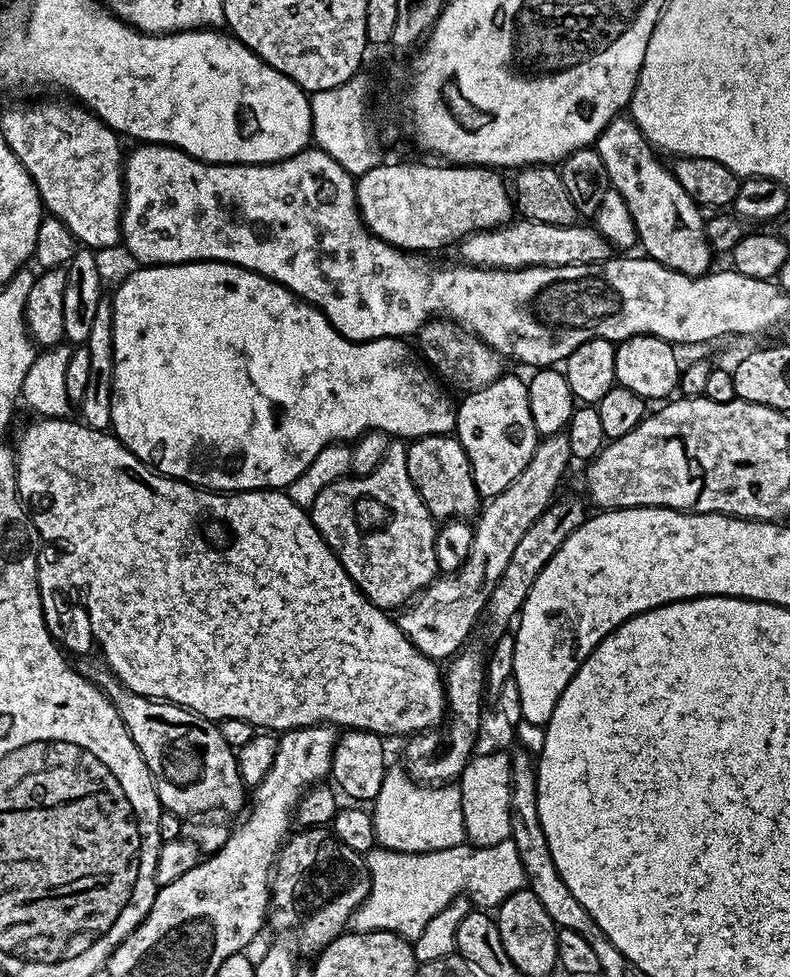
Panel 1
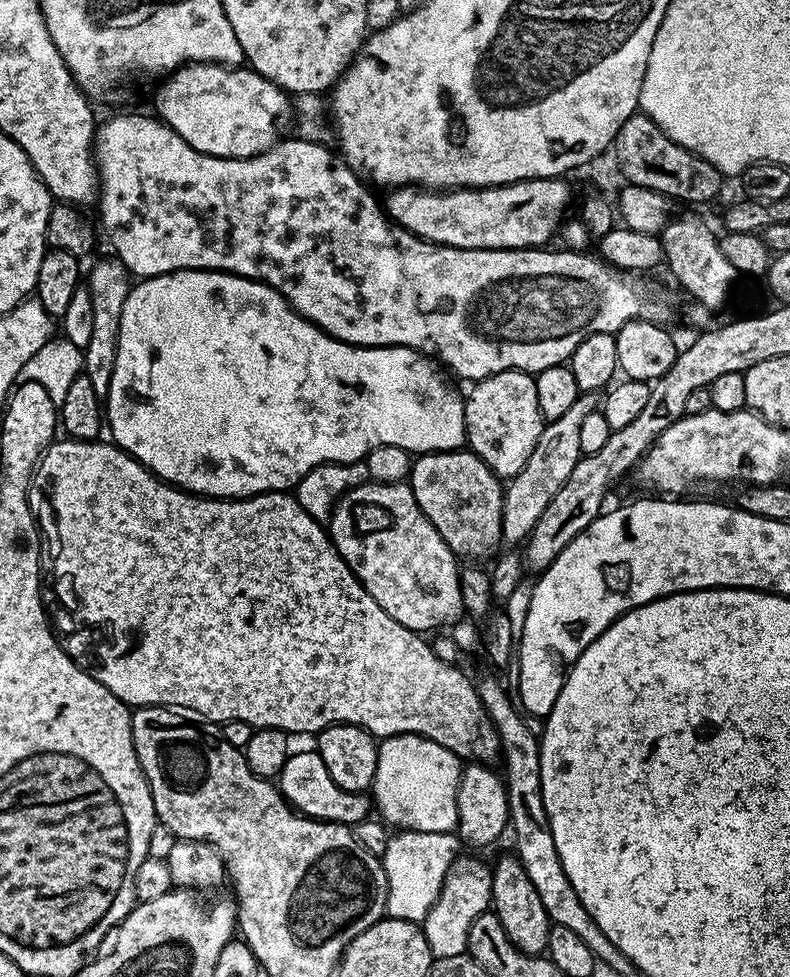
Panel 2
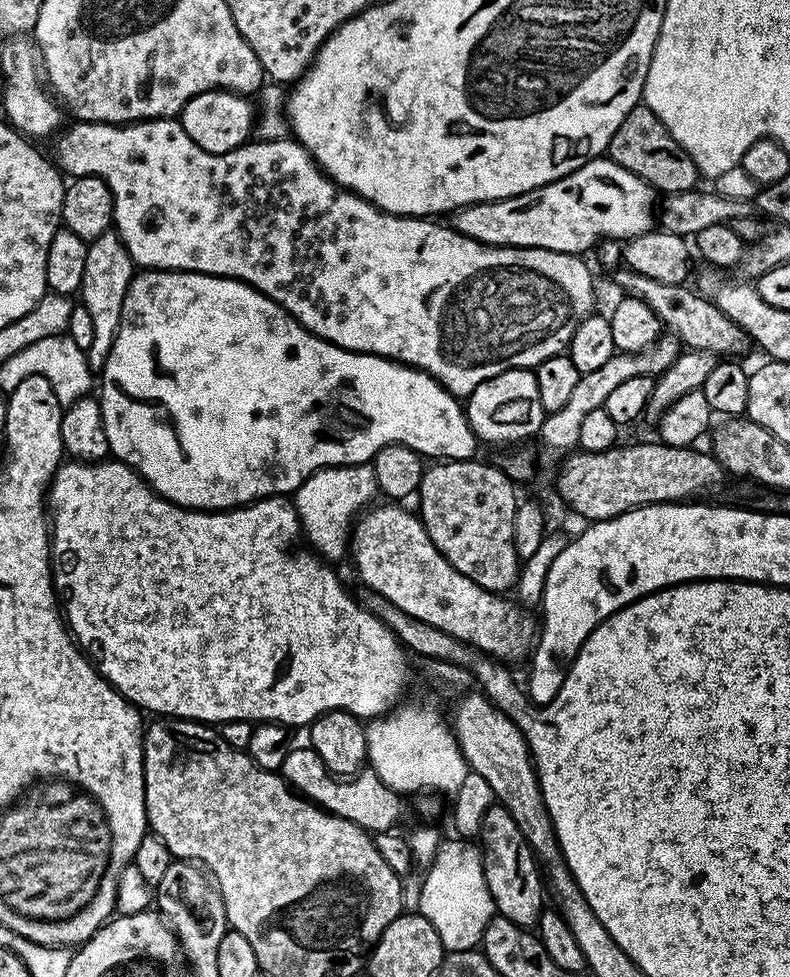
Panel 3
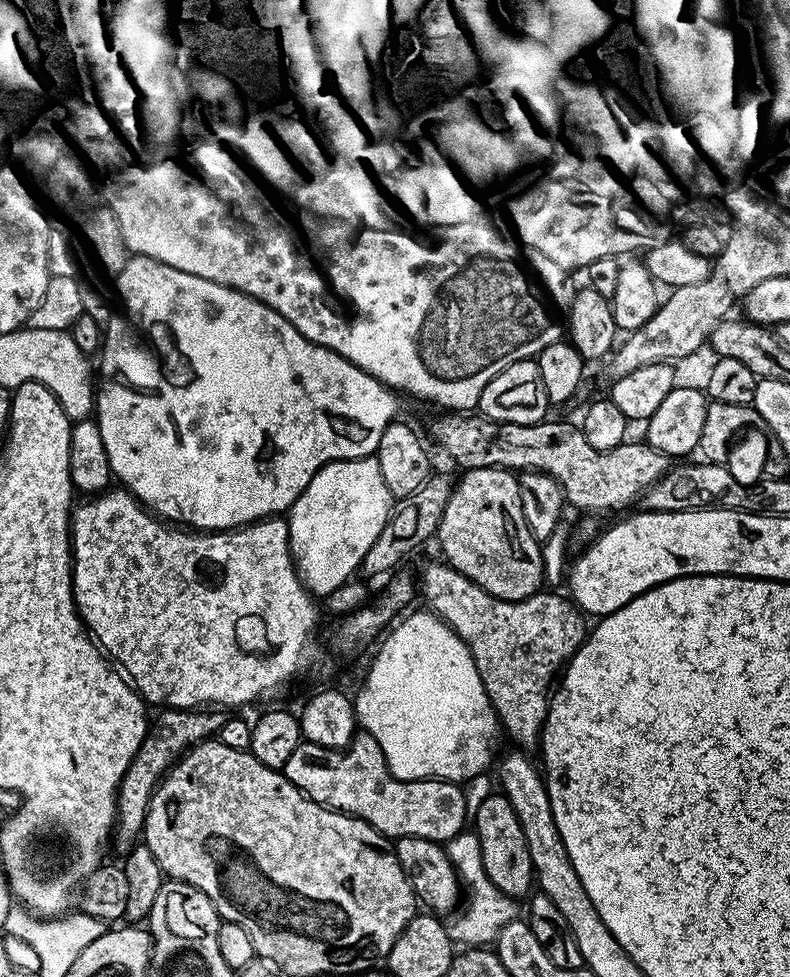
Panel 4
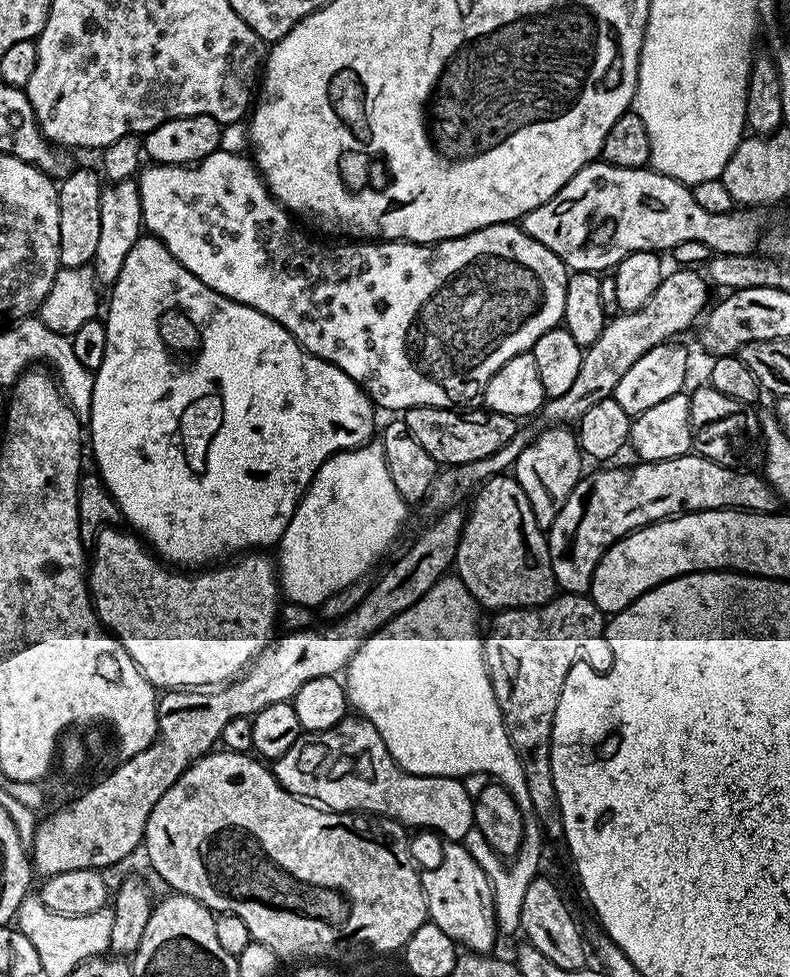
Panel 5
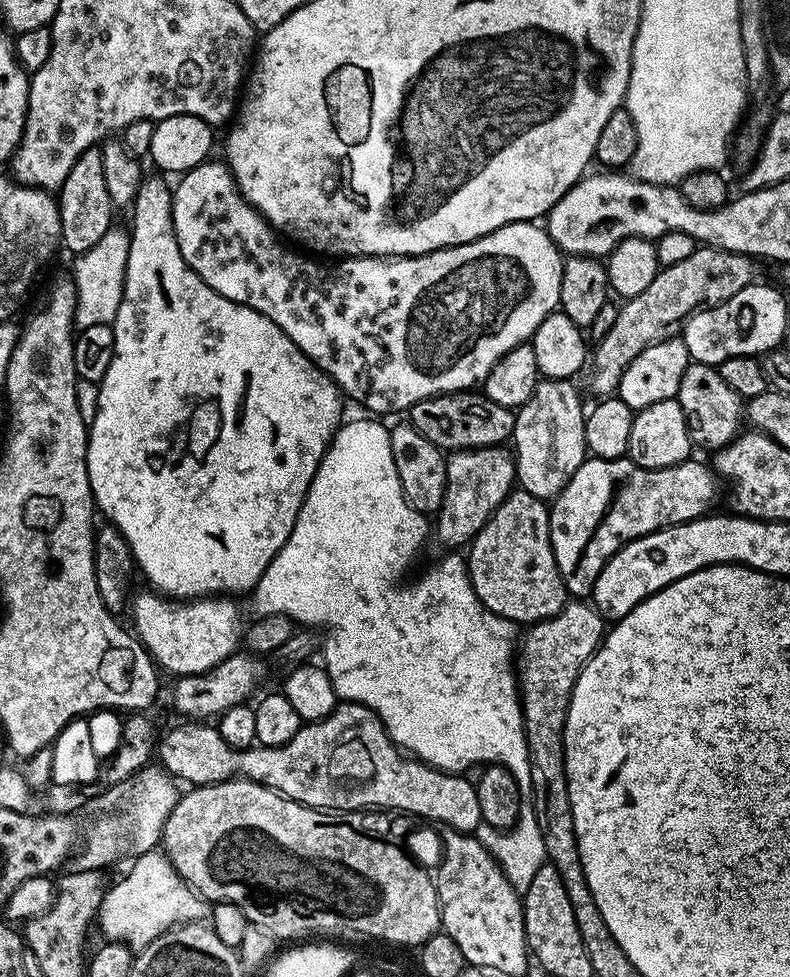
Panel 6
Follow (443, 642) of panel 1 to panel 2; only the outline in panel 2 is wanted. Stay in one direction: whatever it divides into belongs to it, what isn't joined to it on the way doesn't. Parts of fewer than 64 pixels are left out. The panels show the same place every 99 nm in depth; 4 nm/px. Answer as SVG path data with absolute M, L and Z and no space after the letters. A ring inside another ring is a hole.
M584 394L574 402L574 406L570 406L570 410L566 410L566 414L562 414L562 418L545 423L530 458L526 458L526 466L522 466L522 470L518 470L518 474L509 479L504 488L500 531L505 545L516 546L516 543L519 545L527 541L538 518L542 518L542 510L550 506L550 498L554 498L554 494L562 490L566 478L570 478L570 470L574 470L582 455L578 446L578 434L582 431L582 422L586 414L597 411L597 408L597 397Z

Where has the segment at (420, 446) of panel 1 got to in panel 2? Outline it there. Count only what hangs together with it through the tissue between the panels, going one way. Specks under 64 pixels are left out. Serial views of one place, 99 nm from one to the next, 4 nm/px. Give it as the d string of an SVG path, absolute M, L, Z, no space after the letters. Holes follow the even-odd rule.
M470 450L417 455L412 461L410 487L422 514L442 534L442 542L456 557L469 556L469 561L480 562L483 556L491 557L501 547L502 480Z

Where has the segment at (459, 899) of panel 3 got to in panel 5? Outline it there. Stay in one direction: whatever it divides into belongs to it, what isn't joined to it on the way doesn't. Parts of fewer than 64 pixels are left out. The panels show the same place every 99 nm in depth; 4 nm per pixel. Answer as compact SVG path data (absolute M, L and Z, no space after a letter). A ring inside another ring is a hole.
M531 814L527 815L524 822L523 844L511 859L510 868L504 872L502 871L503 861L501 857L497 856L490 844L486 842L486 838L483 837L480 830L473 826L463 838L464 848L482 866L488 880L492 883L492 891L495 894L497 929L501 935L516 934L520 929L523 895L526 894L527 887L530 886L533 878L539 875L541 869L539 866L542 860L542 842L544 843L544 835L539 820Z

